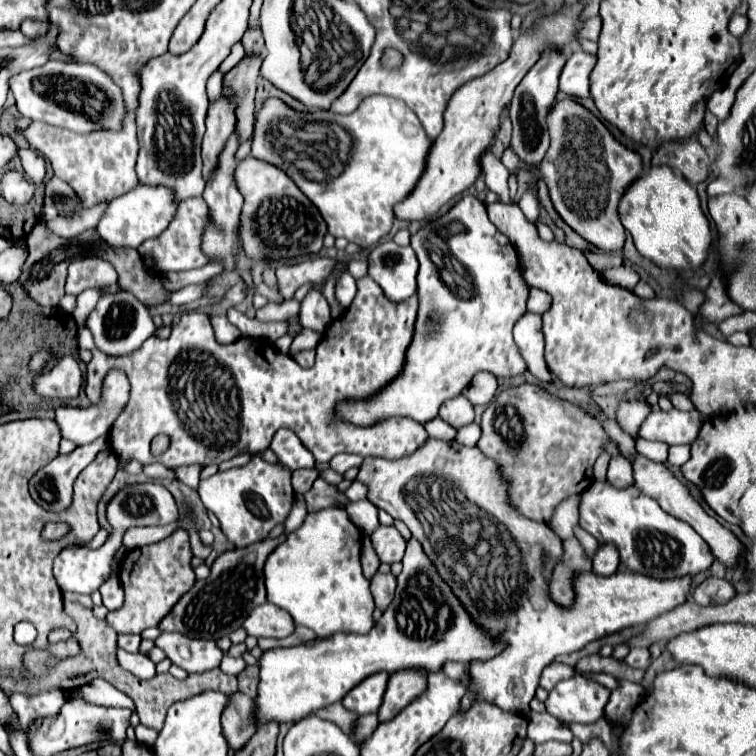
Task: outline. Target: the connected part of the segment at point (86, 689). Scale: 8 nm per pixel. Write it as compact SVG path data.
M94 679L88 685L82 685L74 691L68 693L68 697L76 697L76 699L84 699L92 705L104 705L104 707L126 707L130 711L136 709L136 705L132 703L132 699L126 693L120 693L114 685L110 685L104 679Z

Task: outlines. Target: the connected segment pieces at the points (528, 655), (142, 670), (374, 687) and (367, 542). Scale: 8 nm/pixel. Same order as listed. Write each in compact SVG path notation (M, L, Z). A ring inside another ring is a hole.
M428 439L422 445L422 449L418 449L416 453L400 461L388 461L378 457L364 459L358 473L358 481L368 485L370 489L368 499L376 507L384 509L396 519L402 519L408 525L412 535L420 541L428 559L434 563L438 575L450 585L452 593L458 597L458 601L462 603L470 619L478 627L482 627L488 635L496 637L498 641L504 641L506 645L504 651L500 651L496 657L488 661L468 663L468 681L466 681L468 691L462 697L458 715L468 711L476 701L492 703L502 711L510 711L510 713L528 713L530 711L528 703L538 689L542 669L548 663L552 663L558 655L580 651L590 641L602 639L620 629L650 623L662 613L688 601L690 577L660 581L630 571L614 573L610 577L602 577L592 571L578 571L572 577L572 589L574 589L572 605L570 607L558 605L550 595L550 585L544 577L544 567L550 559L552 561L562 559L564 551L562 551L560 537L556 537L546 523L528 521L508 505L506 485L496 471L496 463L484 457L478 447L464 447L456 441ZM414 481L420 485L412 487L410 483ZM438 527L458 527L458 535L456 535L458 541L452 541L452 537L446 535L438 535Z
M123 649L117 651L120 666L140 679L149 680L156 675L156 665L149 657L140 653L128 653Z
M380 671L378 675L366 677L352 691L348 691L348 695L342 699L342 705L346 709L352 709L358 715L376 713L382 705L386 681L388 681L388 673L384 673L384 671Z
M368 535L362 537L362 551L360 551L360 561L362 561L362 571L366 575L366 579L372 577L372 573L376 573L380 561L374 553L374 547L372 547L372 539Z

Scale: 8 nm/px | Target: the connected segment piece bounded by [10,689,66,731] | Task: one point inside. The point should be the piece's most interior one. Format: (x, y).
(30, 709)

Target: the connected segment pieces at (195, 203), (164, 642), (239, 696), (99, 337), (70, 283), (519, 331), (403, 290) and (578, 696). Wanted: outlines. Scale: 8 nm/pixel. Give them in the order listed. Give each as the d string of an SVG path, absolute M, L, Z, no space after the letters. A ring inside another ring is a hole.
M202 197L182 201L178 205L176 215L170 221L170 225L158 237L148 239L138 247L138 253L142 255L144 265L150 267L154 273L184 271L184 269L194 269L194 267L206 265L208 259L200 251L200 235L202 235L202 227L206 221L208 221L208 207L204 205Z
M162 633L156 645L170 657L170 661L188 673L204 673L220 665L224 651L212 639L192 639L180 633Z
M242 691L228 695L228 705L222 711L222 729L234 751L256 733L256 727L252 725L252 697Z
M128 291L100 297L96 309L88 315L86 327L92 331L96 347L106 355L128 355L128 353L136 351L156 331L152 317L150 317L148 309L144 307L144 303L140 303Z
M96 257L94 261L74 261L68 269L66 293L78 295L84 289L112 285L112 283L116 283L116 279L118 279L116 269L106 259Z
M524 313L524 317L514 325L514 341L528 363L528 371L540 381L552 381L550 371L544 361L544 337L542 319L534 313Z
M392 241L380 243L370 251L368 275L382 287L390 301L404 301L416 293L416 253Z
M574 675L560 681L544 701L546 711L562 723L594 723L602 717L610 691L602 685Z

